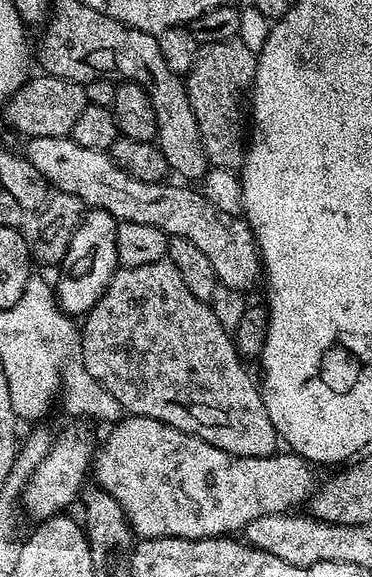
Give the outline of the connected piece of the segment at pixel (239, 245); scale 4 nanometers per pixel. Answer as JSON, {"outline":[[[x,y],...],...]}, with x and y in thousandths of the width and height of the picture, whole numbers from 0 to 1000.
{"outline":[[[110,236],[108,239],[70,241],[67,270],[110,305],[121,305],[129,324],[145,326],[161,336],[194,336],[207,340],[226,359],[261,364],[290,364],[320,385],[355,385],[358,388],[411,388],[411,395],[433,395],[460,412],[495,412],[508,423],[530,423],[540,437],[551,437],[562,458],[573,458],[573,471],[589,480],[591,490],[629,503],[672,506],[685,494],[699,494],[710,480],[707,451],[696,438],[696,421],[685,416],[685,404],[664,390],[651,376],[594,367],[594,360],[573,360],[562,347],[532,328],[511,329],[511,321],[449,322],[446,314],[392,315],[368,312],[336,298],[301,277],[285,260],[253,260],[250,256],[218,256],[188,236],[145,239],[142,236]]]}

